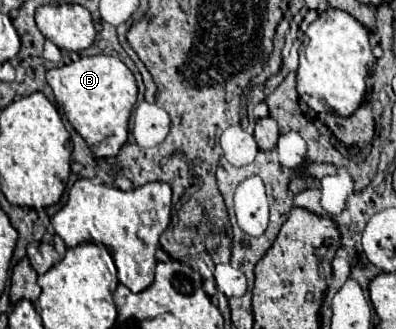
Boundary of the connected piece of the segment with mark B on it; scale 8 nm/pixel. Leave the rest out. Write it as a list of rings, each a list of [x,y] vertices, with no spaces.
[[[94,55],[50,69],[46,79],[54,91],[56,103],[64,109],[66,119],[82,135],[92,153],[100,159],[116,157],[120,147],[128,141],[128,119],[138,97],[132,71],[116,57]]]

